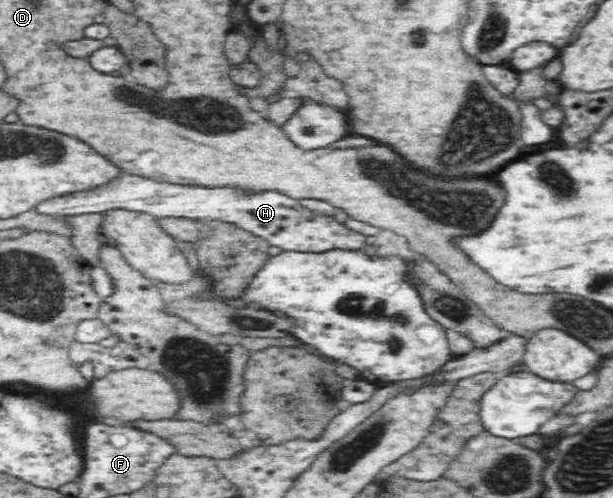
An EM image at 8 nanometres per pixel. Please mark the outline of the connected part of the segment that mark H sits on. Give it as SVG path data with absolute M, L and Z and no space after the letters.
M122 171L110 181L102 185L76 193L69 193L65 196L51 197L35 205L32 212L48 216L84 215L88 213L105 213L112 209L125 209L138 213L146 213L152 217L184 217L186 219L196 219L198 221L225 221L227 224L234 224L247 230L254 236L265 239L270 246L276 245L282 251L316 252L330 251L330 249L358 249L364 245L364 235L348 228L344 223L336 221L306 221L306 223L296 223L302 205L292 196L279 192L278 190L262 190L252 192L242 188L217 187L207 188L195 185L173 184L161 182L154 178L145 178L138 175L127 174Z

